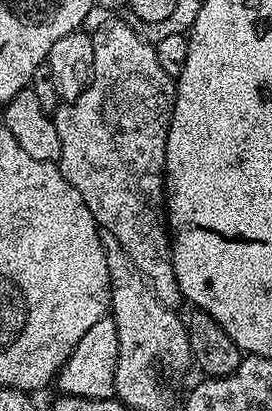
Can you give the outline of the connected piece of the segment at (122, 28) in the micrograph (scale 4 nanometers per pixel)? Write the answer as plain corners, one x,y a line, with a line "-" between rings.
107,22
93,37
94,74
90,84
80,98
59,103
52,113
56,134
60,134
60,158
56,163
66,181
84,198
99,229
111,232
124,246
124,254
132,258
158,301
166,308
177,309
183,303
182,291
174,277
172,236
164,207
166,139
174,113
176,84
156,62
154,44
141,40
128,25

